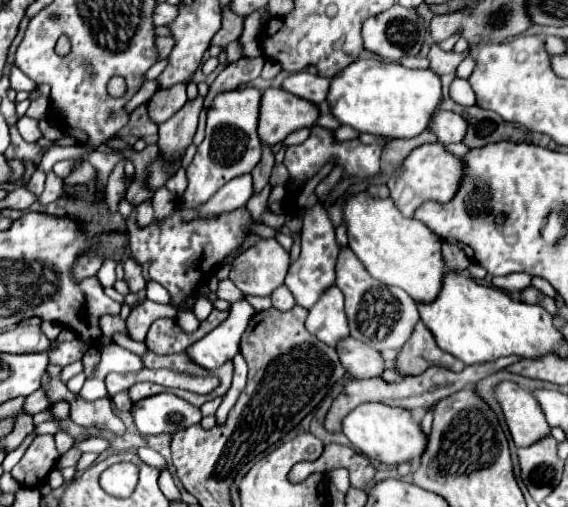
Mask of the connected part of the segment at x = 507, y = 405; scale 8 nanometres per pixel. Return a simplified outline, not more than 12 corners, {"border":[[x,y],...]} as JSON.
{"border":[[504,381],[496,387],[516,447],[550,435],[530,391]]}

